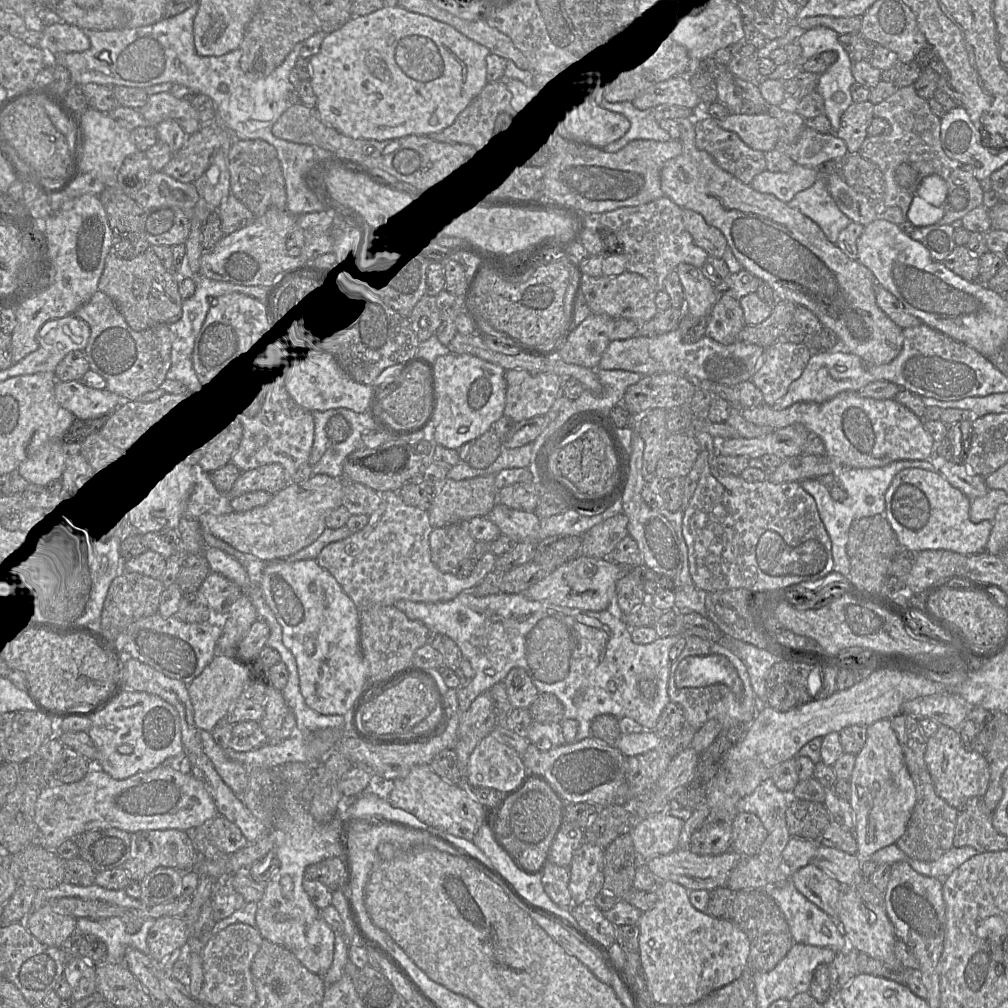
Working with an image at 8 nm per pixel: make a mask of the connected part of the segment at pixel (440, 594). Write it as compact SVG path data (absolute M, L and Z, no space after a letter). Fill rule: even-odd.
M398 492L378 494L381 504L369 516L367 525L344 540L325 546L316 558L318 565L336 579L358 610L372 605L393 606L399 600L447 602L474 588L494 570L497 556L487 551L466 578L441 572L431 559L430 534L434 528L428 512L405 504Z

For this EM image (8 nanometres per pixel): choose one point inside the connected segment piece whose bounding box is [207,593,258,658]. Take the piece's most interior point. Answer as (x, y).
(235, 624)

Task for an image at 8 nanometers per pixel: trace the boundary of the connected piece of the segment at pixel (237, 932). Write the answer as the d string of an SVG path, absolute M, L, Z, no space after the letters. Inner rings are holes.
M242 923L232 924L211 936L202 951L204 979L198 1000L218 1007L223 1004L254 1007L257 993L252 978L252 962L262 941L257 928Z

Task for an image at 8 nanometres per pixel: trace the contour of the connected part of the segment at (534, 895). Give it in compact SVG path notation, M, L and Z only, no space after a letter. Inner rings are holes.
M481 825L472 842L486 855L492 863L491 867L507 881L513 890L538 907L563 916L574 929L582 932L569 908L561 908L556 905L544 891L541 883L542 871L524 871L510 854L495 841L486 825Z

